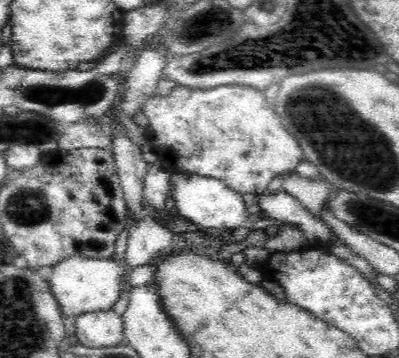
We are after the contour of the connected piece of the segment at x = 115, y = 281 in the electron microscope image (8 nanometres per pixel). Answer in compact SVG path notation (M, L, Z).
M69 255L66 259L60 260L52 266L52 273L48 283L57 299L60 311L64 318L76 324L79 315L93 311L108 311L115 306L119 299L121 287L129 282L127 276L133 267L109 259L89 258L83 255Z

